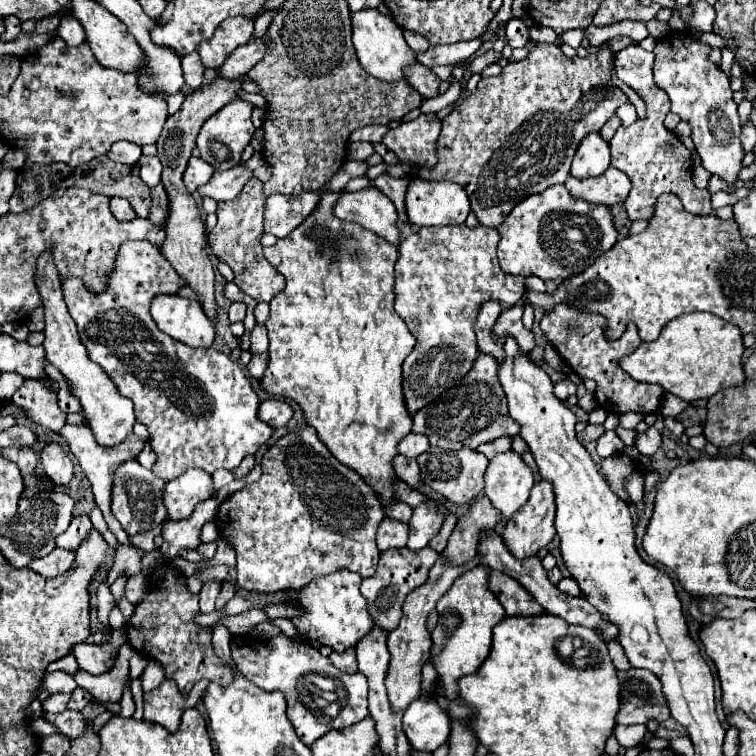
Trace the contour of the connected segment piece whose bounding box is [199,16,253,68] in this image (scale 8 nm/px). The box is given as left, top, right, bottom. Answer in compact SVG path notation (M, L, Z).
M227 18L213 38L199 44L199 56L205 68L217 68L225 62L225 58L241 44L249 42L253 36L253 20L249 18Z

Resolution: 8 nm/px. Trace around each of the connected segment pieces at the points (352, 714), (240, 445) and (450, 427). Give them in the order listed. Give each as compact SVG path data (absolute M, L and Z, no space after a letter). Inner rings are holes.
M279 634L271 640L247 640L247 636L233 636L233 662L239 666L241 674L259 686L261 690L281 690L287 700L287 716L295 726L297 736L303 744L311 746L327 730L341 730L369 716L367 710L367 682L361 672L345 674L337 670L329 658L323 658L317 648L293 642L291 638ZM307 676L323 676L333 682L331 690L319 688L319 684L309 682Z
M125 242L125 246L119 248L117 270L109 274L109 286L99 296L91 294L77 278L63 282L69 314L79 326L79 336L89 352L89 358L109 374L123 396L133 400L135 418L149 428L149 442L157 454L157 462L151 470L165 482L179 478L189 468L199 468L207 474L213 474L219 468L233 470L247 454L255 454L263 444L267 444L275 432L267 422L259 422L257 410L261 400L253 392L249 378L237 362L213 348L193 350L193 346L185 346L183 342L165 336L165 332L161 332L149 316L153 296L175 294L181 284L185 282L163 258L161 250L149 242Z
M479 354L465 378L413 416L413 432L425 434L429 444L441 450L477 450L479 444L519 434L519 426L507 412L507 398L497 380L497 360L489 354Z

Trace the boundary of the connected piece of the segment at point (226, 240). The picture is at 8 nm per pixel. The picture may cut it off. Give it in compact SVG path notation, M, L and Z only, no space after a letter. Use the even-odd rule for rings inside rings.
M251 178L241 194L229 202L219 202L217 206L217 226L209 230L209 244L211 250L217 258L225 260L235 278L233 282L253 300L257 302L269 302L273 296L277 296L285 288L285 278L281 272L277 272L267 258L263 256L263 246L261 246L261 236L263 236L263 206L265 206L265 196L261 192L263 182L259 178Z

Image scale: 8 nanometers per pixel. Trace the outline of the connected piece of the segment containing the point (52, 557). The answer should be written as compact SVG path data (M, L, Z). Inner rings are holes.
M55 548L51 554L47 554L45 558L37 558L29 564L29 568L45 578L55 578L55 576L61 576L65 574L65 570L69 570L69 566L73 564L75 560L75 552L71 550L61 550L61 548Z

